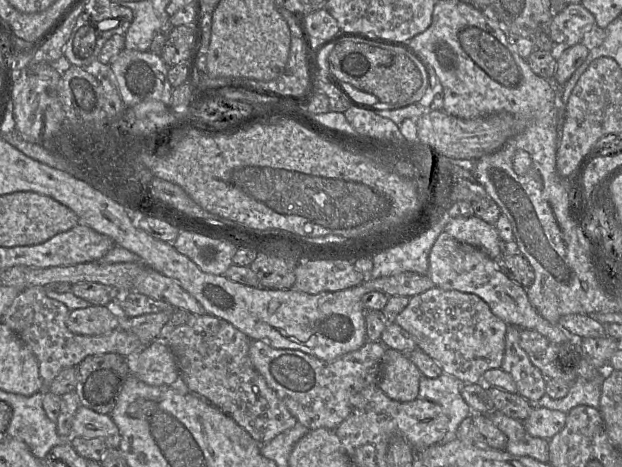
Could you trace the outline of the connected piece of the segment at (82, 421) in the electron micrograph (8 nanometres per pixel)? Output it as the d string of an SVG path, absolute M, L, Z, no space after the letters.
M80 405L72 422L72 436L100 438L116 445L119 430L109 414L100 414Z

